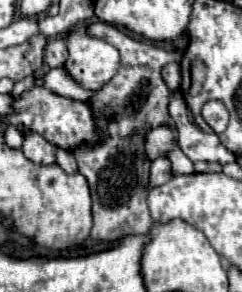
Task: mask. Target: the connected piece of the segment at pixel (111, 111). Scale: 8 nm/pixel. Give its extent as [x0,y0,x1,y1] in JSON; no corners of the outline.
[74,22,182,242]

